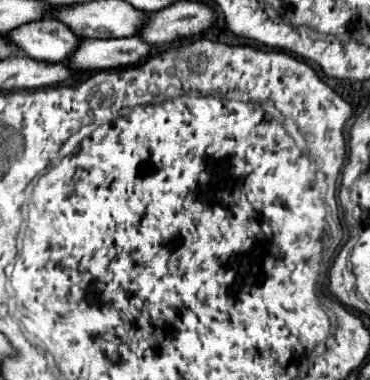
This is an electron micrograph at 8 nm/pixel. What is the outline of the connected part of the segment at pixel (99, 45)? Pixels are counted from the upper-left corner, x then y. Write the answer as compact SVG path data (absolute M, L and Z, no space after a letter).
M137 35L123 39L83 39L71 59L67 59L67 65L83 71L119 69L147 59L151 51L153 45L141 43Z

